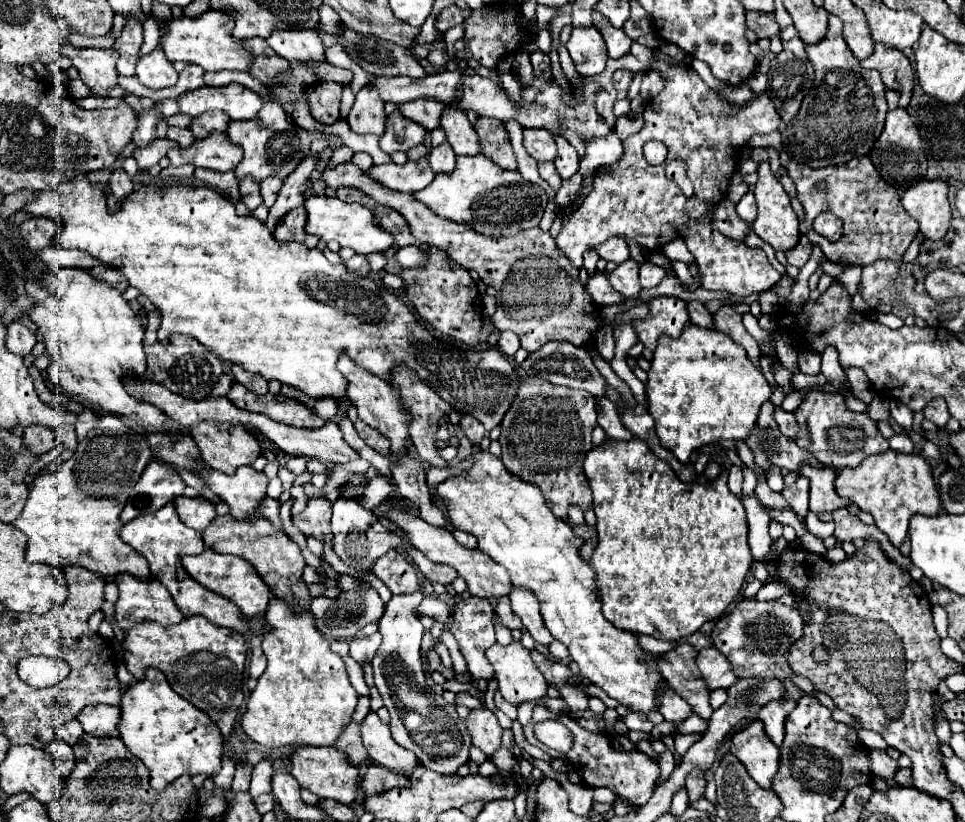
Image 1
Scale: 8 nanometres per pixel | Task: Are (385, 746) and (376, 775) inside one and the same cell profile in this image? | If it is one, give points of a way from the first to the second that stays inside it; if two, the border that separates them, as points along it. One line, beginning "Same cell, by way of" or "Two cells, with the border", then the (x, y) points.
Two cells, with the border (369, 762), (377, 763), (379, 766), (383, 766), (383, 768), (388, 768), (391, 772), (396, 772), (397, 774), (402, 774), (408, 777)

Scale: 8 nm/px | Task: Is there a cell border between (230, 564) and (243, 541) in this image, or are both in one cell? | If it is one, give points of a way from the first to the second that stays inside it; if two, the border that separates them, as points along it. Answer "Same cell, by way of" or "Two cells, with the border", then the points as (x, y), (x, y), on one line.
Two cells, with the border (206, 547), (221, 554), (236, 554), (253, 564), (259, 576), (271, 589), (272, 597)

